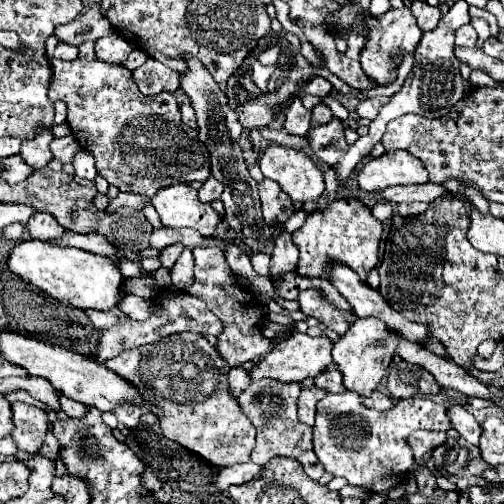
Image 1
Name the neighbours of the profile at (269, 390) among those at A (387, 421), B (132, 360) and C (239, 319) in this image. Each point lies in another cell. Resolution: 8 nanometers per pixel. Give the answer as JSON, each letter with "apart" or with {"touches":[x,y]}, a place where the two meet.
{"A":{"touches":[314,452]},"B":{"touches":[251,424]},"C":"apart"}

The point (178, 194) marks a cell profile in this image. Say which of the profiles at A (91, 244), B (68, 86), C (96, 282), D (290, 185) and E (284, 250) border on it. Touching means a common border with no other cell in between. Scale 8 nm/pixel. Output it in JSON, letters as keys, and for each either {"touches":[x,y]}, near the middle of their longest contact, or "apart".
{"A":"apart","B":{"touches":[168,186]},"C":"apart","D":"apart","E":"apart"}

